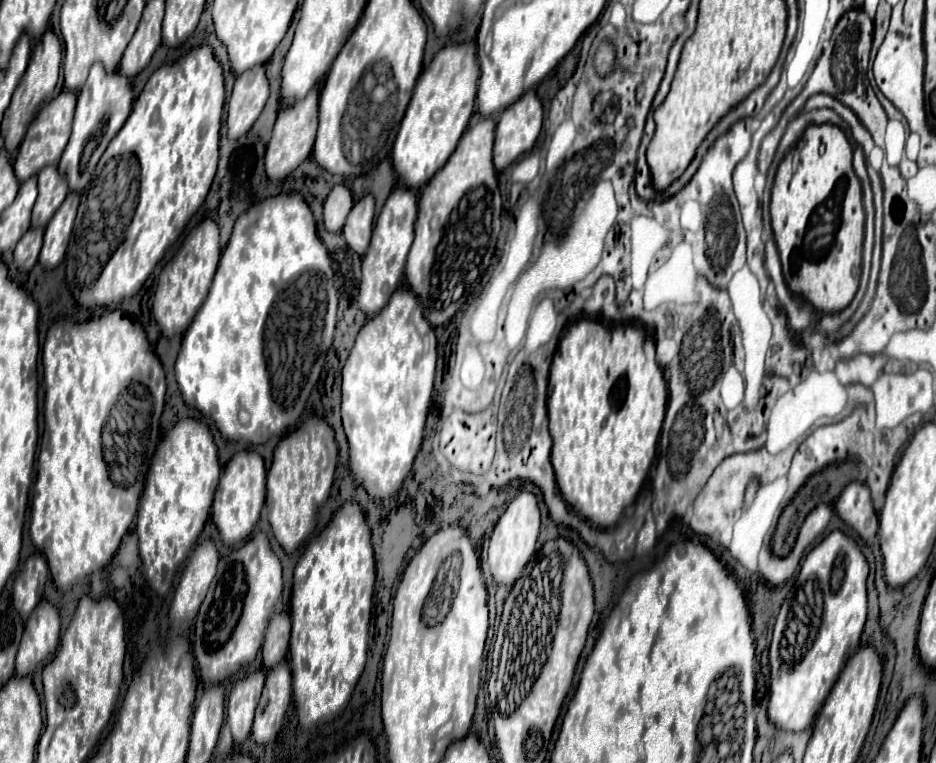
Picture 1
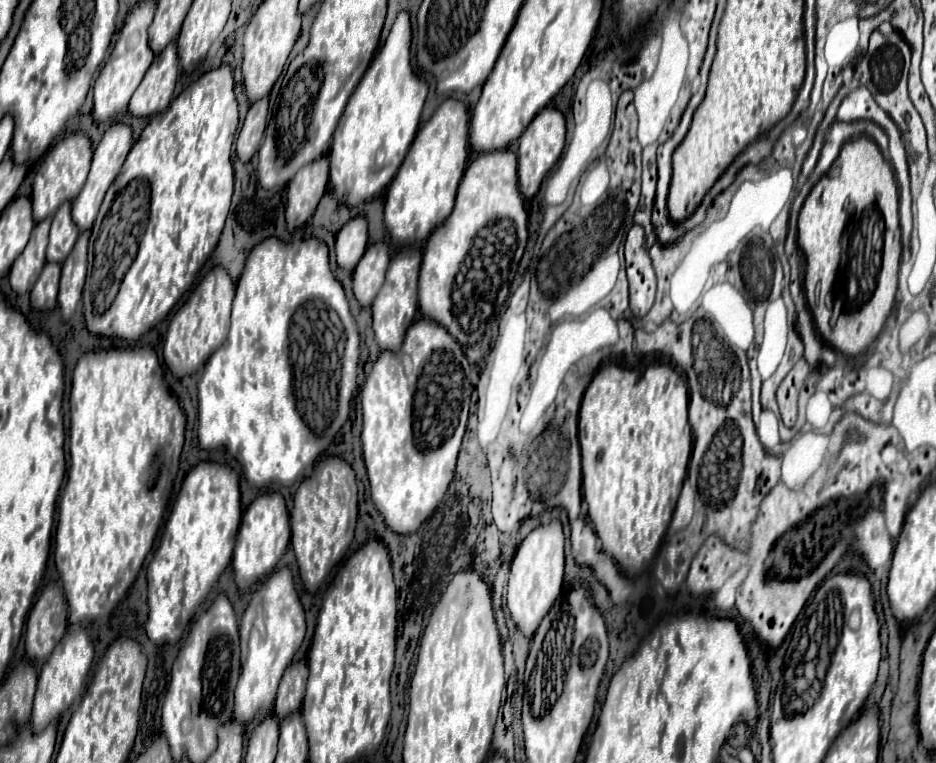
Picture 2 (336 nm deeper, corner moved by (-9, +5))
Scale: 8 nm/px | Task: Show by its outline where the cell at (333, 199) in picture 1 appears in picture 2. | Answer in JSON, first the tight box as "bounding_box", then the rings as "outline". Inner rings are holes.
{"bounding_box":[335,216,367,270],"outline":[[[363,216],[351,218],[347,224],[341,226],[341,230],[335,236],[335,252],[337,252],[337,264],[341,268],[353,270],[357,262],[361,260],[365,248],[367,248],[367,220]]]}

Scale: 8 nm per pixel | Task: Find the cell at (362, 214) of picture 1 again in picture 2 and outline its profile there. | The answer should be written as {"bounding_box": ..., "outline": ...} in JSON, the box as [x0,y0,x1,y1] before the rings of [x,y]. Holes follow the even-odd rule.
{"bounding_box":[353,240,391,306],"outline":[[[385,240],[371,242],[361,256],[359,264],[353,270],[353,292],[361,306],[371,306],[373,296],[377,296],[381,288],[381,280],[385,278],[385,268],[389,264],[391,250]]]}

